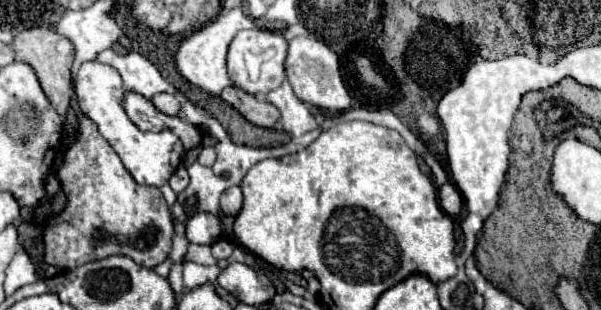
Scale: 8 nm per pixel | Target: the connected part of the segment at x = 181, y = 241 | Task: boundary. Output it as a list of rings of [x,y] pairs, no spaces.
[[[175,222],[175,238],[173,238],[173,252],[171,252],[171,260],[173,260],[173,262],[183,260],[183,256],[185,256],[185,252],[187,252],[189,242],[187,242],[187,238],[185,238],[183,232],[185,232],[185,224]]]

